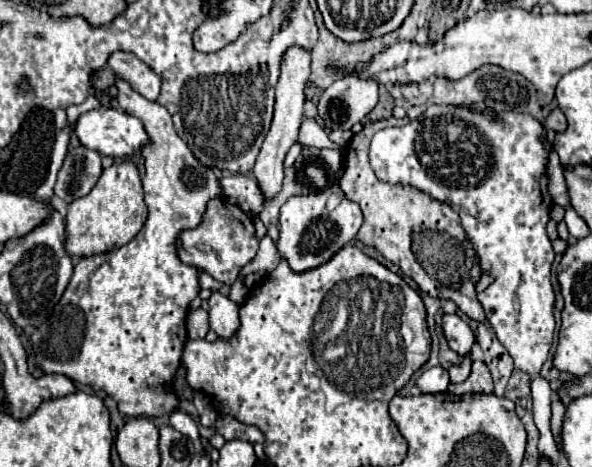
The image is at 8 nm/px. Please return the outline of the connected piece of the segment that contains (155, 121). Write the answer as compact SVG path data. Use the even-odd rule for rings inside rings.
M115 77L115 87L119 91L119 107L141 119L149 135L149 143L141 147L141 157L145 161L143 191L145 203L149 207L149 217L137 237L121 249L79 259L65 295L61 297L61 303L57 303L53 315L49 317L49 325L37 327L31 335L31 343L37 363L45 373L61 373L73 381L105 391L117 401L119 413L125 417L161 417L177 405L177 397L163 385L171 385L175 377L181 361L181 351L187 341L187 309L201 291L201 271L195 265L185 265L179 261L175 241L181 231L199 227L207 211L207 203L221 197L223 187L215 173L205 167L175 133L173 119L163 105L147 101L145 97L135 93L131 85L121 77Z

